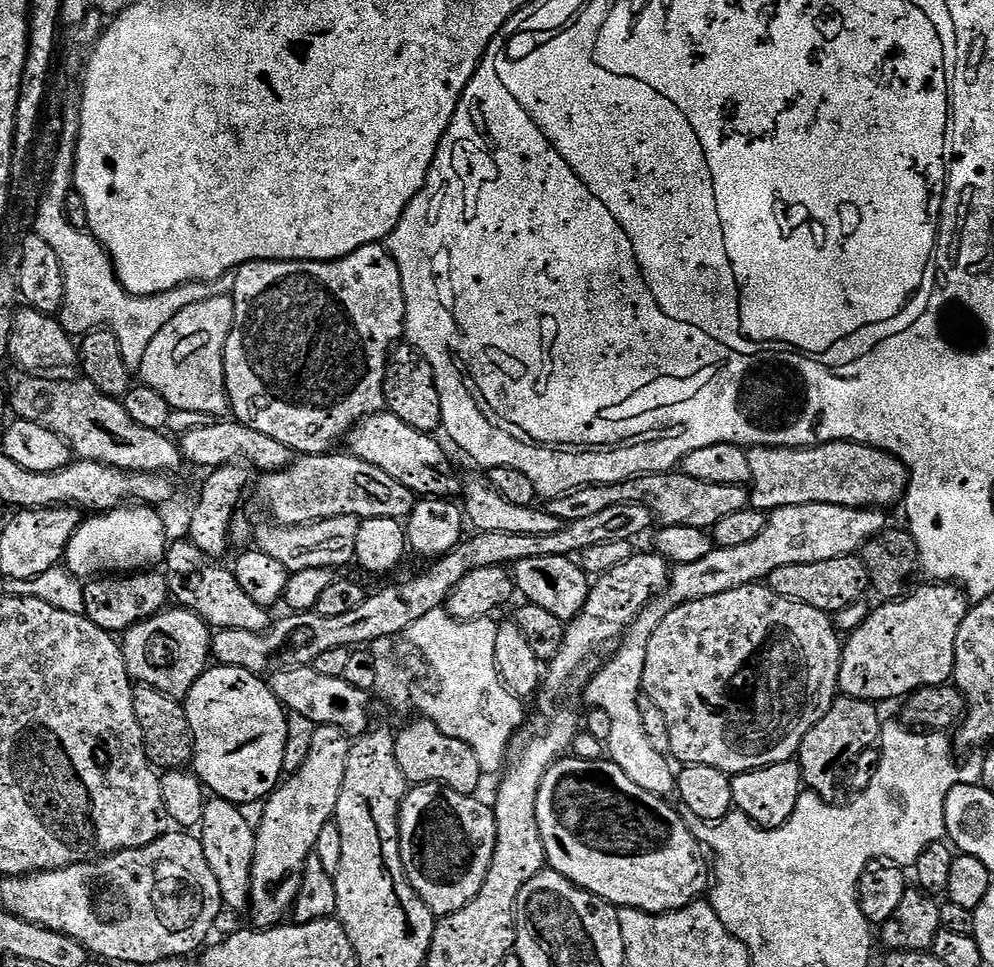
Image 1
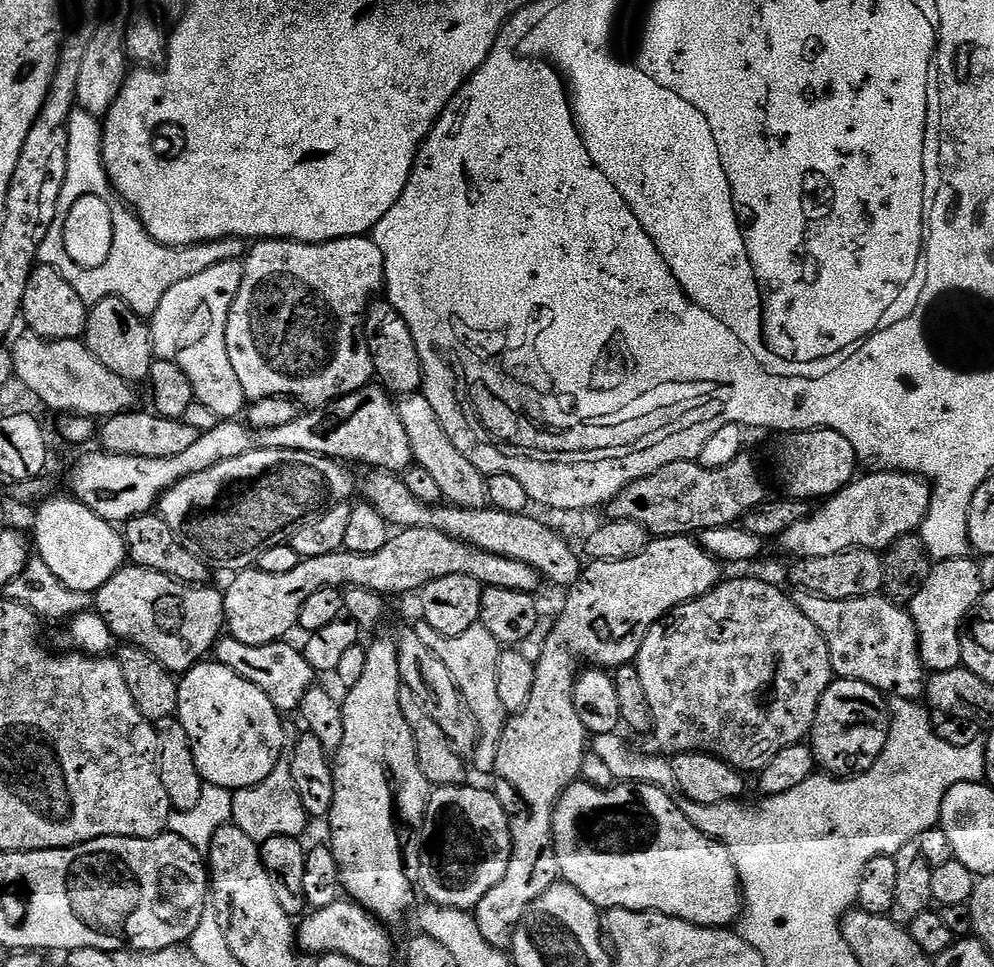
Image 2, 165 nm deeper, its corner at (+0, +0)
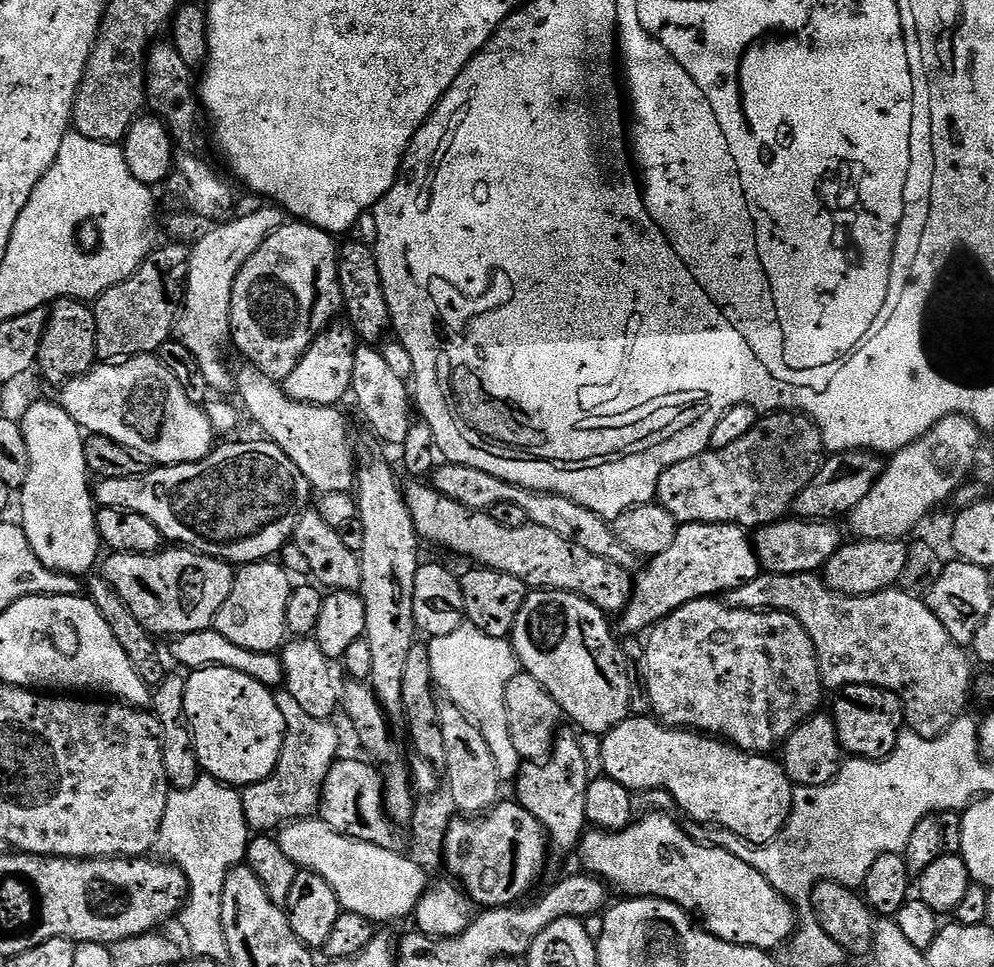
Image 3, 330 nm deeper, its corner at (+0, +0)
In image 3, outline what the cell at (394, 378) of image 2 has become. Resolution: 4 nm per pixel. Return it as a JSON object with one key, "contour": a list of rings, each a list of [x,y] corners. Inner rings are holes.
{"contour":[[[352,240],[349,244],[341,243],[338,248],[338,278],[340,279],[340,299],[342,312],[347,323],[356,331],[357,341],[368,346],[376,346],[384,335],[389,335],[392,315],[386,302],[382,278],[378,274],[376,253],[371,243],[363,244]]]}

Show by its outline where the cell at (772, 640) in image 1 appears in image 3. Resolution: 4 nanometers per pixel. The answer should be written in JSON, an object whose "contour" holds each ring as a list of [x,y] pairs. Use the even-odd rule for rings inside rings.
{"contour":[[[720,598],[691,600],[683,604],[678,610],[671,612],[665,620],[655,625],[647,633],[647,636],[648,640],[646,639],[644,644],[644,659],[642,661],[642,667],[644,667],[644,688],[648,691],[649,702],[652,703],[651,715],[667,727],[707,734],[732,744],[735,748],[741,748],[743,752],[768,754],[773,751],[771,748],[779,749],[790,733],[805,718],[813,715],[819,709],[816,707],[820,704],[822,685],[814,642],[810,642],[810,634],[806,634],[802,622],[798,622],[798,618],[794,618],[788,612],[732,608]]]}

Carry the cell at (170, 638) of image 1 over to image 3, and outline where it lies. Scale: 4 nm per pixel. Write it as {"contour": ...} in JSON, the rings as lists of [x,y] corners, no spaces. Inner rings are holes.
{"contour":[[[168,546],[161,551],[152,553],[150,556],[134,554],[133,552],[112,552],[109,557],[108,561],[106,561],[107,559],[103,561],[103,564],[105,563],[104,569],[102,569],[104,579],[108,580],[110,586],[118,592],[118,598],[122,598],[122,602],[126,602],[126,606],[130,606],[130,614],[134,614],[134,618],[138,618],[138,622],[142,622],[142,626],[153,637],[168,636],[167,638],[175,638],[181,636],[183,632],[197,631],[198,623],[196,624],[196,620],[204,620],[200,622],[215,621],[218,610],[222,606],[222,602],[226,602],[226,598],[230,598],[232,577],[234,575],[233,565],[229,564],[226,560],[219,560],[213,556],[203,556],[201,552],[193,552],[191,548],[185,548],[183,546]]]}

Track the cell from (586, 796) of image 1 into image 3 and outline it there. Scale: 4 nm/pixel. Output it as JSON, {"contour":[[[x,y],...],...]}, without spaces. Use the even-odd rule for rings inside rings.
{"contour":[[[650,812],[646,816],[633,819],[628,827],[620,831],[601,831],[588,830],[581,836],[578,845],[578,853],[580,852],[580,864],[585,873],[589,876],[595,876],[607,882],[613,889],[621,888],[623,895],[628,898],[651,898],[654,900],[668,900],[672,904],[676,904],[683,912],[688,913],[693,920],[697,921],[704,931],[709,932],[711,936],[722,938],[722,942],[730,942],[738,946],[746,946],[747,948],[763,948],[765,950],[776,950],[779,946],[787,945],[791,940],[793,932],[798,927],[798,913],[792,905],[778,890],[774,890],[774,886],[770,886],[770,882],[766,882],[766,878],[762,874],[758,874],[758,870],[754,870],[754,866],[750,866],[746,862],[742,862],[742,858],[738,858],[734,854],[730,854],[725,848],[713,848],[710,844],[699,844],[694,838],[690,838],[687,831],[683,827],[672,821],[671,815],[663,812]]]}

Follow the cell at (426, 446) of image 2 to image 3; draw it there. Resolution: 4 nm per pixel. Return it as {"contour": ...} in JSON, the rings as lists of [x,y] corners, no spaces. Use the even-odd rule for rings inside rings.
{"contour":[[[376,346],[357,347],[354,354],[354,378],[352,379],[351,399],[356,399],[360,412],[372,432],[388,444],[403,445],[408,425],[414,418],[414,400],[409,385],[392,369],[392,364],[380,353]]]}

